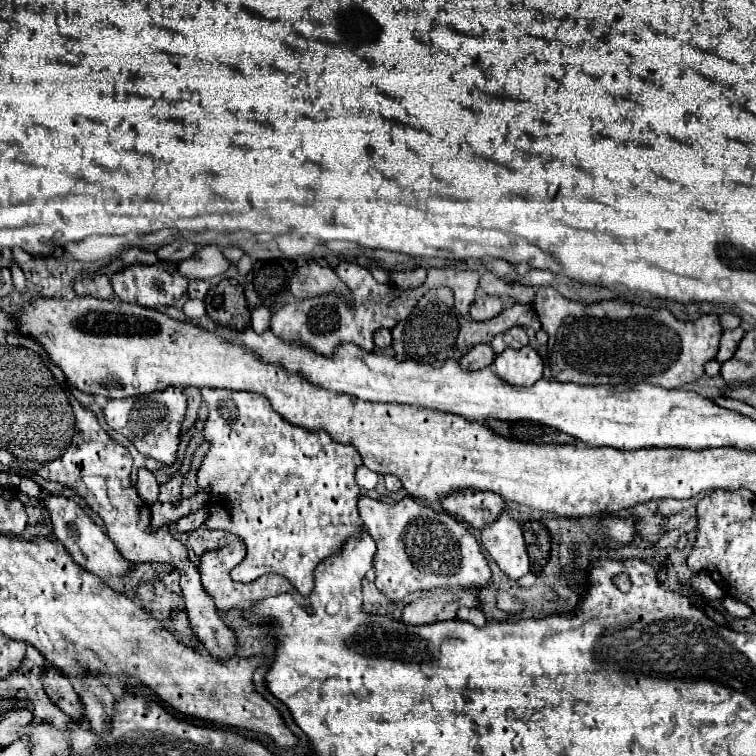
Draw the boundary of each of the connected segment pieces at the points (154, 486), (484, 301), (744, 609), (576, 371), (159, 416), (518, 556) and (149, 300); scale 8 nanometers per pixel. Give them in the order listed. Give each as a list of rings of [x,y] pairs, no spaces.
[[[142,467],[142,469],[138,471],[136,487],[138,487],[142,499],[144,499],[148,505],[152,505],[152,503],[158,501],[158,481],[156,481],[156,477],[154,477],[146,467]]]
[[[480,295],[472,307],[470,307],[470,315],[476,321],[488,321],[492,317],[496,317],[504,307],[504,301],[500,297],[490,297],[490,295]]]
[[[726,597],[726,599],[722,601],[722,605],[724,605],[724,609],[726,609],[732,617],[744,619],[744,617],[750,617],[750,615],[752,615],[752,607],[748,607],[748,605],[740,603],[738,599],[732,599],[732,597]]]
[[[540,287],[536,291],[534,309],[540,317],[542,329],[550,335],[548,353],[552,375],[558,381],[592,383],[592,385],[636,385],[650,383],[664,389],[678,389],[704,375],[704,365],[718,353],[722,327],[718,315],[702,315],[696,323],[678,321],[666,307],[644,307],[622,299],[604,299],[598,303],[580,303],[562,297],[554,287]]]
[[[166,387],[162,391],[154,391],[144,397],[128,397],[128,399],[112,399],[108,401],[104,415],[106,423],[128,437],[136,449],[142,455],[148,455],[162,465],[174,465],[176,463],[176,453],[178,453],[178,443],[180,443],[180,427],[186,415],[186,395],[182,389],[176,387]]]
[[[506,511],[482,529],[482,543],[510,579],[520,579],[530,571],[522,527]]]
[[[158,261],[156,265],[128,265],[122,271],[112,273],[110,281],[116,299],[126,303],[136,303],[142,307],[152,307],[152,309],[164,309],[176,305],[176,301],[186,293],[188,287],[188,279],[182,277],[178,273],[178,265],[170,261]]]

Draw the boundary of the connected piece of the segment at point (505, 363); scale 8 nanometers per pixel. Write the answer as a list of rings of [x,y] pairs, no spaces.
[[[532,345],[522,349],[506,349],[496,355],[494,373],[510,385],[528,387],[544,375],[544,361]]]

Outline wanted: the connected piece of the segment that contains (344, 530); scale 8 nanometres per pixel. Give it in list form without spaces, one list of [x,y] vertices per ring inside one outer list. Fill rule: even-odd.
[[[202,389],[202,397],[208,403],[210,415],[204,425],[204,439],[210,443],[210,451],[198,471],[200,489],[212,487],[212,499],[208,503],[210,517],[208,529],[226,529],[240,537],[246,547],[246,559],[230,573],[232,581],[252,583],[264,573],[278,573],[290,581],[290,585],[308,595],[314,587],[314,569],[320,561],[342,551],[350,537],[358,537],[362,521],[356,509],[360,499],[360,487],[354,481],[356,467],[362,465],[360,453],[352,445],[340,445],[322,431],[308,431],[304,427],[288,423],[278,415],[264,395],[248,391],[228,389]]]

